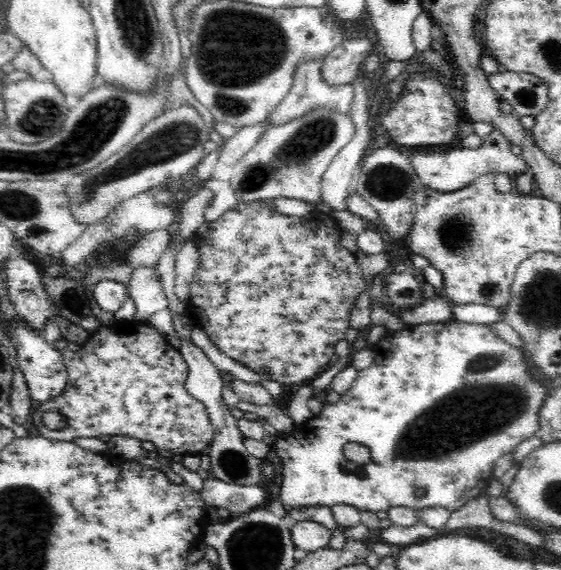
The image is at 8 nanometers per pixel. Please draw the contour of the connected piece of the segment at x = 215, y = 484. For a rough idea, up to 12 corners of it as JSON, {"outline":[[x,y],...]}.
{"outline":[[204,480],[202,498],[212,508],[242,516],[266,500],[258,485]]}

